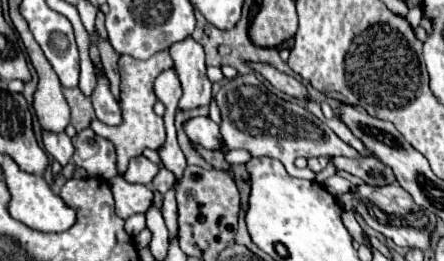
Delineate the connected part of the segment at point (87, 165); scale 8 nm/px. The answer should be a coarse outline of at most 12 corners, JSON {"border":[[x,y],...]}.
{"border":[[93,137],[93,155],[75,153],[89,177],[113,179],[117,155],[111,141]]}

